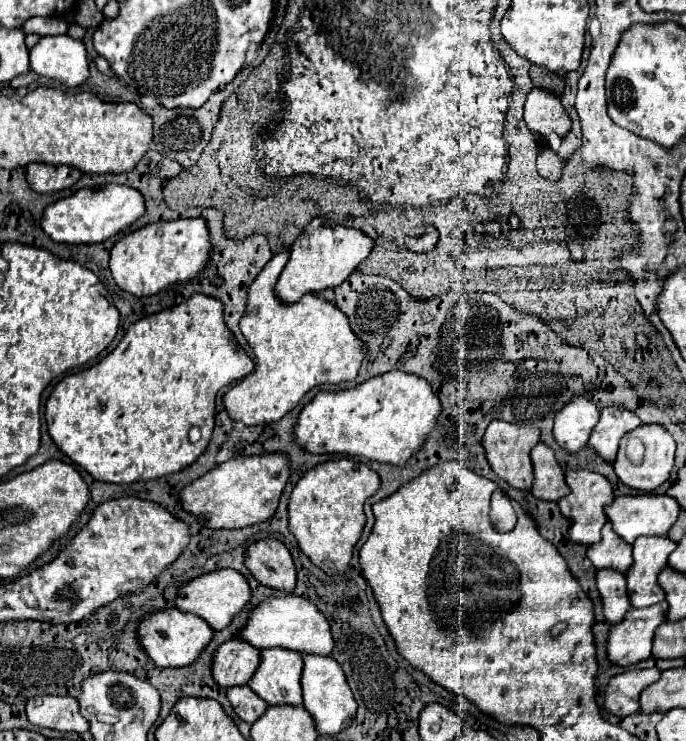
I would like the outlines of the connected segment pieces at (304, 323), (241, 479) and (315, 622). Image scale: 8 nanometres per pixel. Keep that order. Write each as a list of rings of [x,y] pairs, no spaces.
[[[287,252],[275,254],[249,288],[249,302],[241,318],[241,332],[255,354],[255,370],[223,396],[229,418],[253,424],[269,424],[285,416],[305,392],[319,384],[355,380],[365,358],[361,340],[351,332],[347,316],[319,296],[303,296],[295,304],[279,304],[273,288],[283,270]]]
[[[269,454],[269,456],[239,456],[237,460],[227,460],[225,464],[215,466],[205,476],[197,478],[189,486],[185,486],[179,492],[179,504],[185,512],[201,518],[207,528],[245,528],[251,524],[265,522],[275,514],[275,508],[279,504],[279,496],[283,492],[283,486],[289,478],[289,460],[281,454]]]
[[[291,592],[281,596],[269,596],[259,606],[255,606],[245,622],[245,626],[239,630],[241,640],[255,648],[287,648],[297,650],[303,654],[323,654],[329,656],[333,650],[333,638],[329,630],[329,622],[325,616],[317,610],[315,604],[305,600],[303,596]]]

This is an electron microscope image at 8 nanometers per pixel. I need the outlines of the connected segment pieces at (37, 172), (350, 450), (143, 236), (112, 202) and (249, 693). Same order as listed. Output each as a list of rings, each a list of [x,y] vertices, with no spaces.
[[[43,162],[27,164],[27,182],[37,192],[59,192],[81,178],[81,170],[73,166],[51,166]]]
[[[385,372],[355,388],[317,392],[299,412],[293,434],[295,444],[311,454],[343,454],[387,464],[405,464],[435,428],[439,414],[441,402],[427,380],[407,372]]]
[[[185,218],[147,224],[123,236],[111,248],[109,268],[117,286],[133,296],[153,296],[169,284],[197,276],[209,260],[209,232],[203,218]]]
[[[103,184],[97,188],[77,190],[75,194],[49,204],[49,208],[45,208],[45,216],[41,216],[41,228],[55,242],[95,244],[129,228],[143,216],[143,212],[143,196],[137,190],[123,184]]]
[[[249,686],[227,688],[227,696],[235,714],[249,724],[253,724],[267,710],[265,700],[261,700]]]

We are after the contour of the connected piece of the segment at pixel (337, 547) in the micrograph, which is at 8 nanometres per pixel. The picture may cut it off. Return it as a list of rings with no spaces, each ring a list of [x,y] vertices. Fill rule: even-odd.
[[[351,458],[329,460],[307,470],[289,496],[289,530],[303,554],[327,574],[343,574],[365,526],[363,504],[379,488],[379,476],[367,464]]]

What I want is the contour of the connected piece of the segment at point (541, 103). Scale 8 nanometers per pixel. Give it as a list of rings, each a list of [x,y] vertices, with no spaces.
[[[533,88],[527,94],[525,122],[531,132],[543,134],[543,136],[555,132],[557,136],[565,138],[571,130],[571,118],[561,106],[561,100],[541,88]]]

